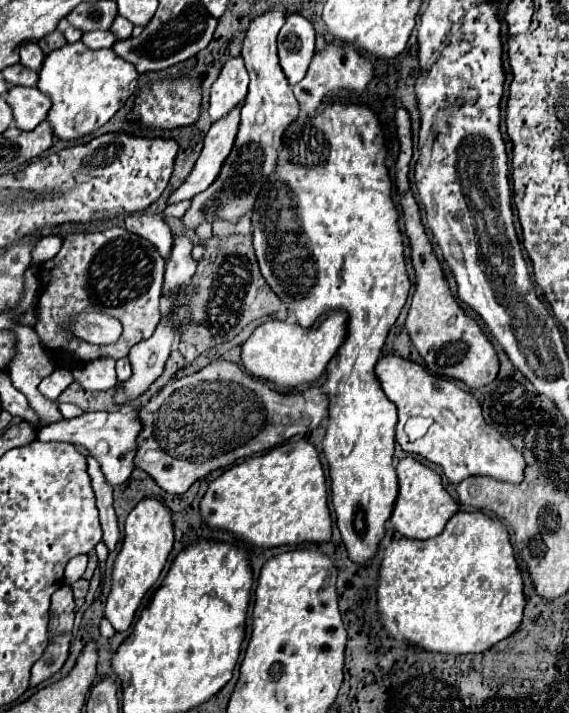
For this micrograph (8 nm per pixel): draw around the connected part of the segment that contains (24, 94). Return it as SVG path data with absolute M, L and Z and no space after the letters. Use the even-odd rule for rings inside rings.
M11 87L5 99L13 109L15 125L23 131L33 131L51 109L51 99L37 87Z

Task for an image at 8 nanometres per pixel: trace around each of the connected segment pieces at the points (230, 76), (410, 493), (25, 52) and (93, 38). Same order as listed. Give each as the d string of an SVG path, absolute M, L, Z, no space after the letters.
M231 57L225 61L217 81L211 87L211 107L209 115L213 121L221 119L229 109L233 109L237 103L241 103L247 95L249 75L243 65L241 57Z
M413 457L399 459L397 477L399 477L399 497L391 515L395 531L411 539L437 537L445 529L447 521L459 511L459 503L443 489L441 477L437 473Z
M37 43L21 45L19 53L21 53L21 65L25 65L25 67L29 67L33 71L37 71L41 67L43 59L45 59L45 55L43 55L43 51L41 51L41 47Z
M105 29L105 31L89 31L83 35L81 39L89 49L103 49L103 47L113 47L113 43L117 41L117 37Z

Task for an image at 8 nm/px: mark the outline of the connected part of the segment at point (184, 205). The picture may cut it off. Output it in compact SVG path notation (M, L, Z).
M191 201L173 203L173 205L169 205L169 207L163 211L163 215L165 215L165 217L183 217L189 207L191 207Z

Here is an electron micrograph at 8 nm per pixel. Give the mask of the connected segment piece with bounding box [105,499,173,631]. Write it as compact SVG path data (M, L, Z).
M143 499L125 521L125 539L115 561L111 591L107 597L105 617L109 619L115 631L127 631L131 627L143 595L159 579L171 549L173 549L173 519L169 509L159 499Z

